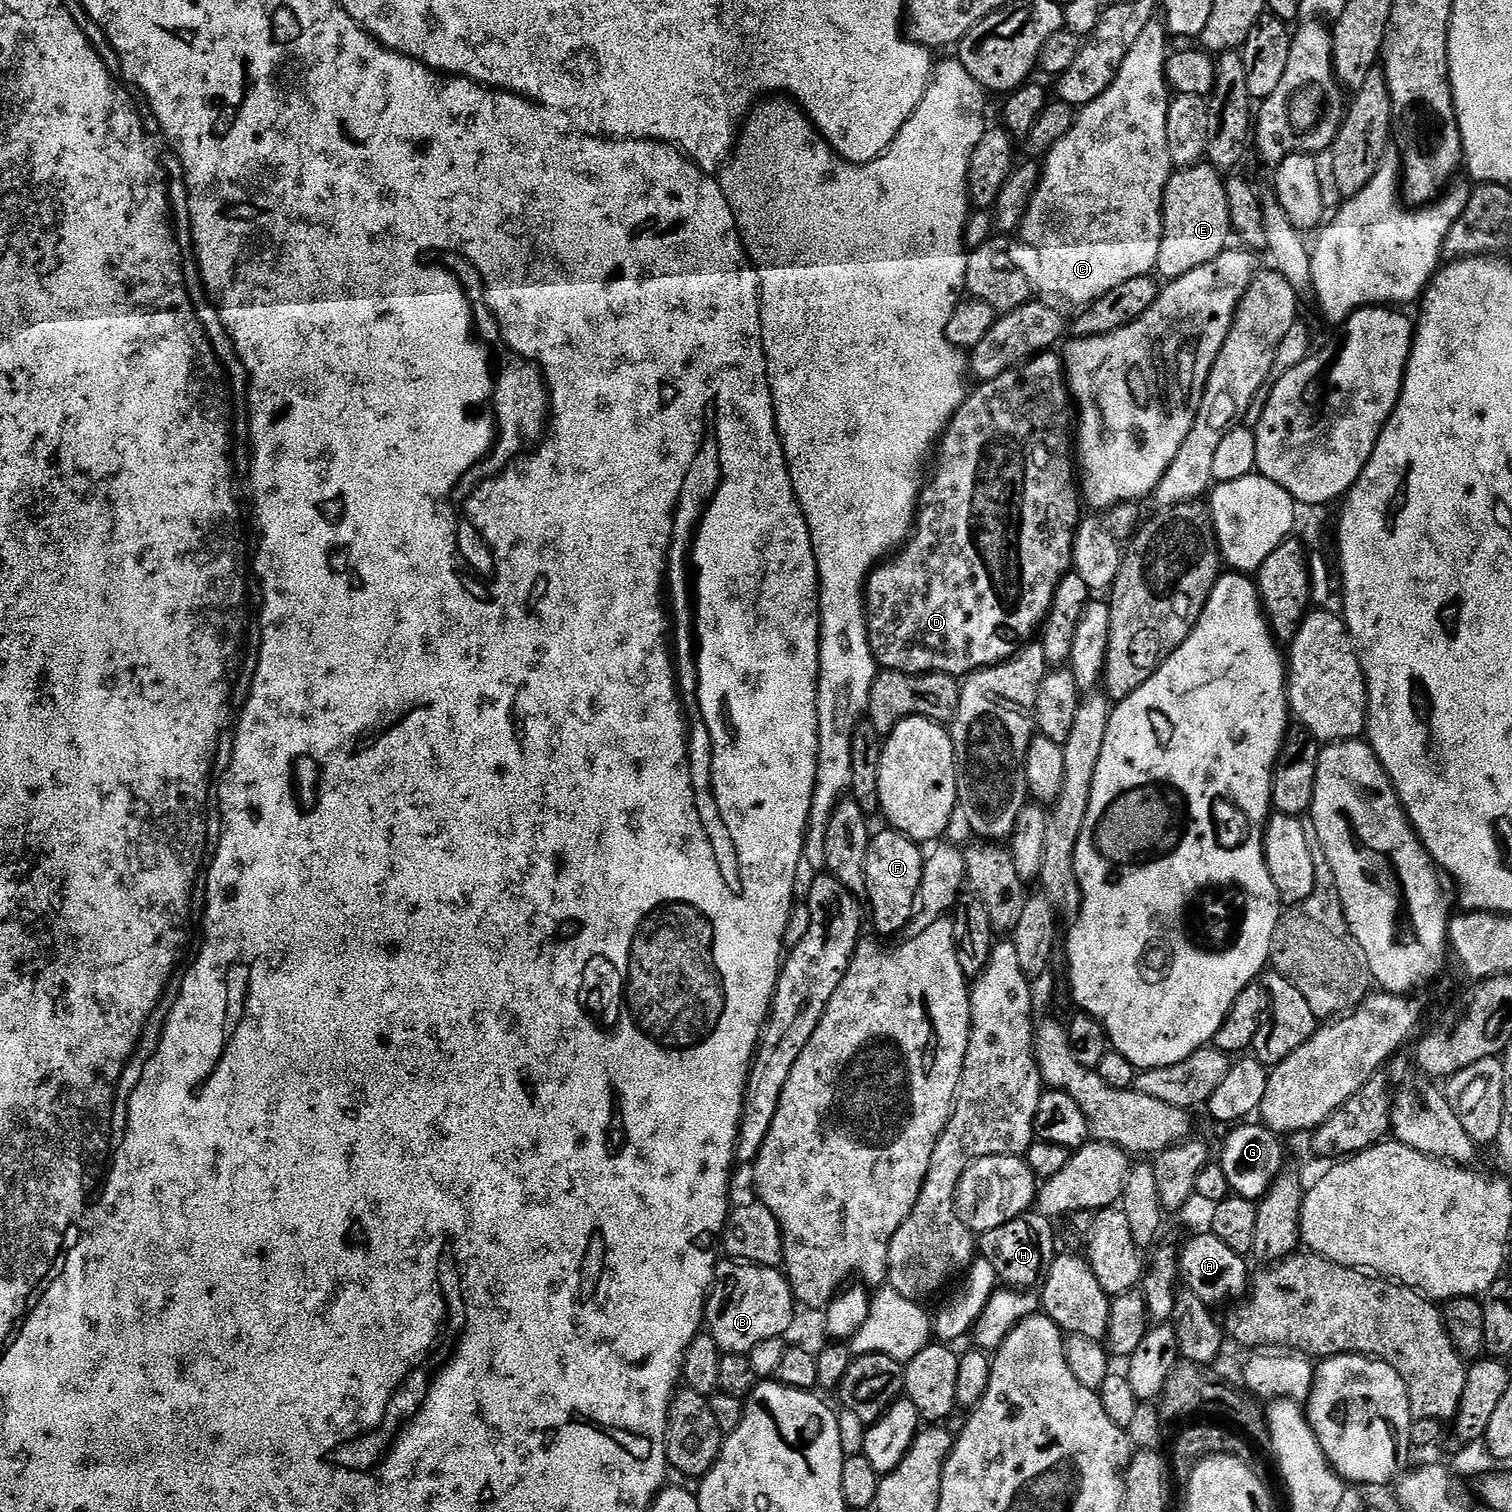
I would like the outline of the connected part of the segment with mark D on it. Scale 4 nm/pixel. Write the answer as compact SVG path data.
M1052 350L1041 352L1039 356L1025 360L998 374L998 378L985 380L976 387L980 388L971 389L963 406L952 417L935 453L936 469L932 476L930 472L930 479L920 493L918 515L914 520L915 531L899 549L898 555L873 568L866 581L871 599L873 596L880 600L880 609L877 610L876 617L873 615L870 620L872 650L876 654L877 665L890 672L905 672L915 676L923 676L926 672L944 672L947 676L963 678L979 668L993 668L995 664L1012 659L1023 645L1035 637L1032 635L1035 634L1036 627L1049 619L1054 601L1062 588L1060 579L1073 567L1072 547L1082 519L1082 496L1078 491L1078 476L1074 471L1074 436L1073 433L1072 436L1068 433L1074 428L1074 401L1068 391L1063 359Z

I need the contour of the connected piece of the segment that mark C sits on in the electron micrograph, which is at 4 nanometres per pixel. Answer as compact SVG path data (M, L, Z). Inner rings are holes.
M1153 22L1148 24L1146 30L1142 30L1142 34L1138 34L1134 46L1130 46L1130 54L1126 54L1126 58L1122 62L1112 85L1101 96L1094 98L1094 102L1083 105L1075 113L1070 130L1049 150L1047 156L1043 157L1039 181L1028 199L1028 205L1018 229L1018 236L1024 244L1018 244L1013 250L1012 247L1010 250L1013 262L1011 265L1027 277L1033 293L1041 301L1058 304L1061 303L1060 300L1065 300L1068 304L1087 306L1093 304L1098 298L1105 296L1110 290L1114 290L1114 286L1122 286L1122 282L1130 282L1130 278L1149 275L1156 268L1160 243L1162 242L1162 230L1164 229L1164 195L1166 194L1168 179L1174 171L1174 161L1170 154L1168 131L1166 130L1170 89L1167 80L1164 78L1164 68L1168 64L1170 55L1168 43L1170 43L1170 37L1168 29L1164 27L1163 23Z

